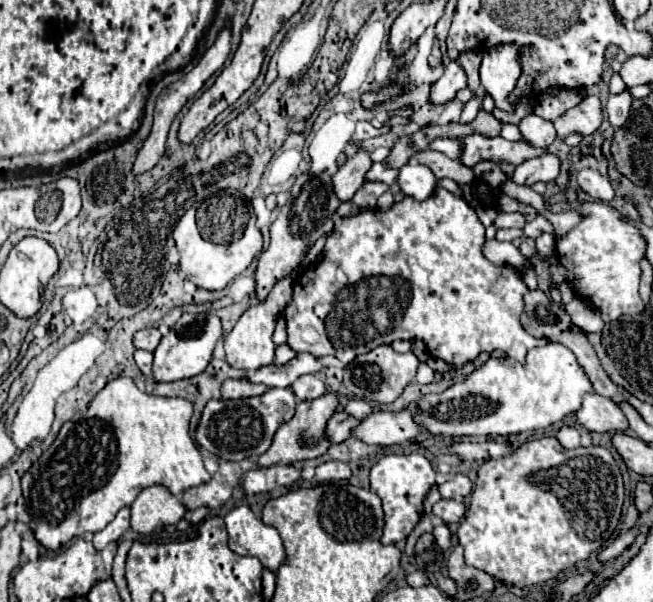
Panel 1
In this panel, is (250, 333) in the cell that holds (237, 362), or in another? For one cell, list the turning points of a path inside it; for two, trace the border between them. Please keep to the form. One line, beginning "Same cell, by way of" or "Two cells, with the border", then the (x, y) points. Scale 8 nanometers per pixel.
Same cell, by way of (246, 348)

